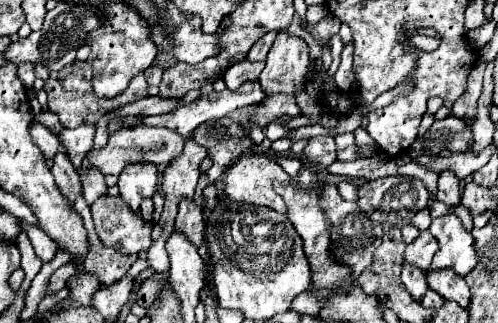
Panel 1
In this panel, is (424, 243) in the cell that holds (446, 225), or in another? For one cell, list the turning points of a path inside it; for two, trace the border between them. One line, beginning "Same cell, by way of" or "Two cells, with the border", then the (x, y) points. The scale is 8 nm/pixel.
Two cells, with the border (428, 271), (429, 266), (431, 265), (433, 258), (435, 257), (435, 254), (440, 250), (437, 237), (434, 237), (433, 234), (429, 232), (429, 229)

